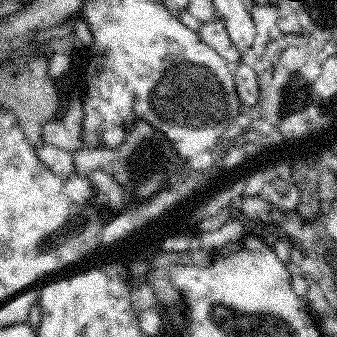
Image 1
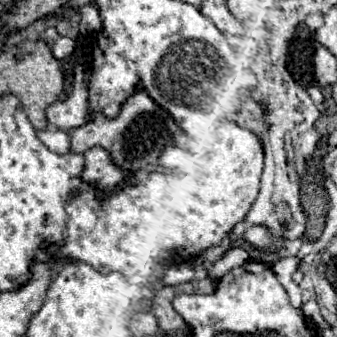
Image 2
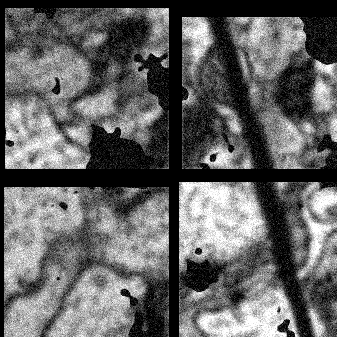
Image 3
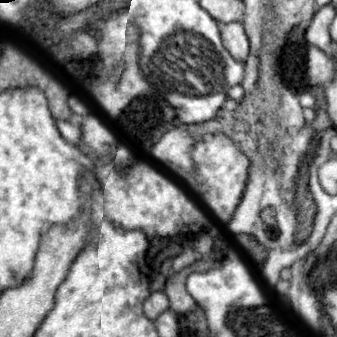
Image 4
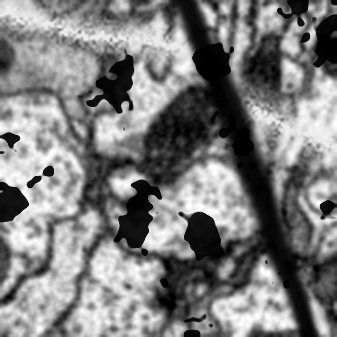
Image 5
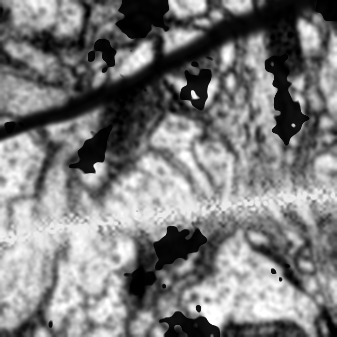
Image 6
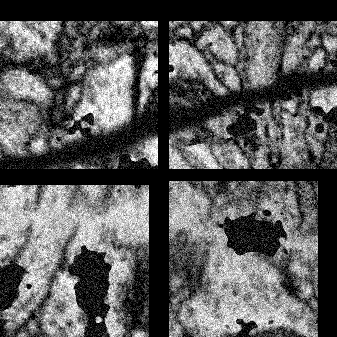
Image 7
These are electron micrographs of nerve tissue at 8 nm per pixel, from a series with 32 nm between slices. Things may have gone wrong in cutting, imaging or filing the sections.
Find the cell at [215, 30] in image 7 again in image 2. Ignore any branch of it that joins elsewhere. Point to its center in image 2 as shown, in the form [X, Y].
[214, 7]

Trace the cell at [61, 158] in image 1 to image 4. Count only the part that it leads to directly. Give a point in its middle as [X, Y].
[72, 132]

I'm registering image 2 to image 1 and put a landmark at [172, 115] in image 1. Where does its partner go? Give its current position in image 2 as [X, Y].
[173, 95]

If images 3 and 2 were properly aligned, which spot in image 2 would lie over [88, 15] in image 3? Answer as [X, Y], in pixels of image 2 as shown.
[61, 22]

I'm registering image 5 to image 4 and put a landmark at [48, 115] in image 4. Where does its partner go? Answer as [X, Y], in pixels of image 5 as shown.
[63, 115]

